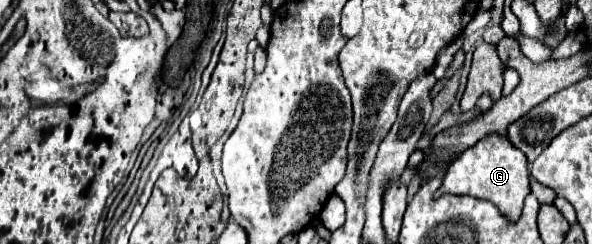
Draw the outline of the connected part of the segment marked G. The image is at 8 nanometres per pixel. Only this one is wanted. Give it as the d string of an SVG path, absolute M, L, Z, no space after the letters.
M488 135L482 141L478 141L474 147L466 149L460 157L456 157L442 179L442 187L438 189L438 195L452 193L452 195L472 195L478 199L492 201L500 213L516 221L522 213L522 205L526 195L530 193L530 179L528 179L528 165L526 155L520 153L506 137L500 135Z

